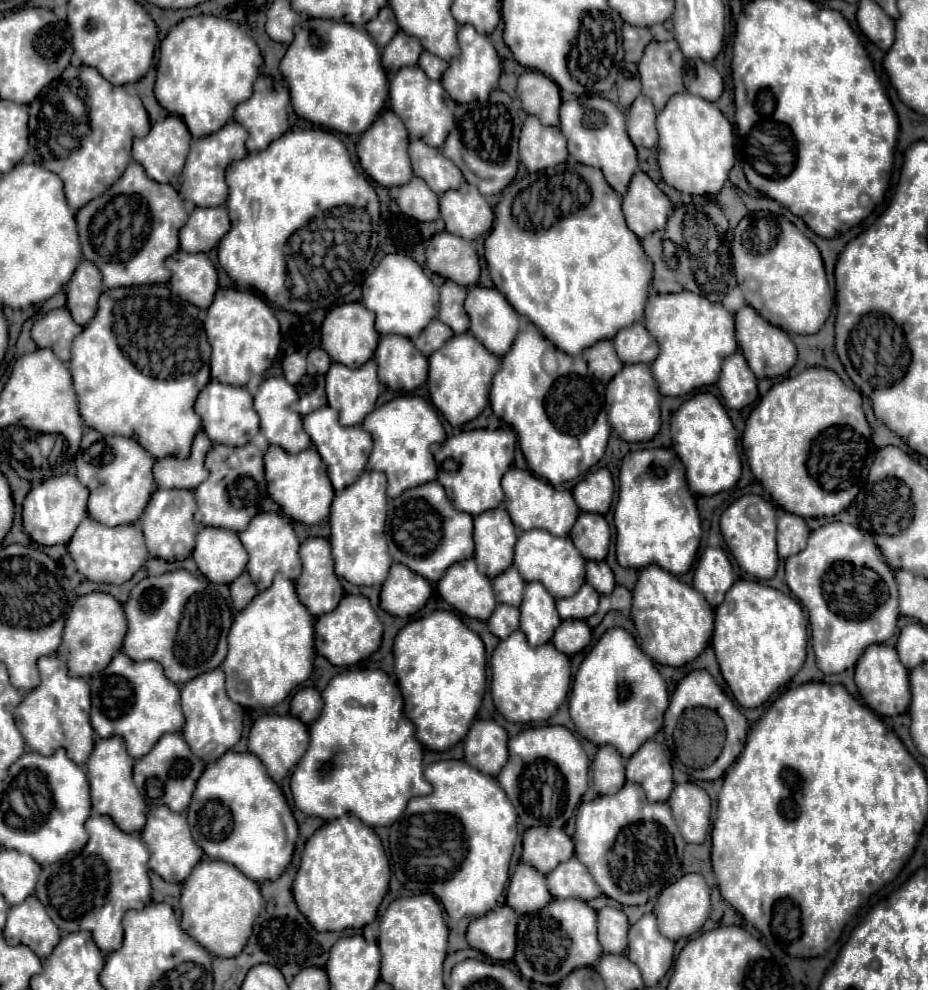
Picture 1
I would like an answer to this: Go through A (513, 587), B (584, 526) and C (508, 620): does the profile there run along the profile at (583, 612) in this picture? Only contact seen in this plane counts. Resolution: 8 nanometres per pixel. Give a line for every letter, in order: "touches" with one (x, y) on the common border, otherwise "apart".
A: apart
B: apart
C: apart

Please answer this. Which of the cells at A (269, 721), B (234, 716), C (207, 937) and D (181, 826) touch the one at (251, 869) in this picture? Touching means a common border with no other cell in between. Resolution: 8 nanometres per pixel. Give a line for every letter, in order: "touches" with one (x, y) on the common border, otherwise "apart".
A: touches (264, 766)
B: touches (220, 756)
C: touches (233, 866)
D: touches (193, 836)

